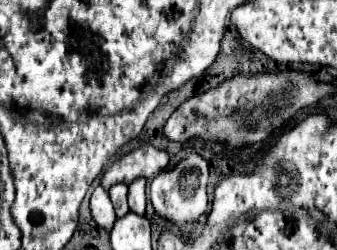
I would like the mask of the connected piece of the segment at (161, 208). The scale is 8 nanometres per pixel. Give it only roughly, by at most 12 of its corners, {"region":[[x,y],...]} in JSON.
{"region":[[192,152],[150,178],[162,218],[190,234],[208,208],[210,164]]}

